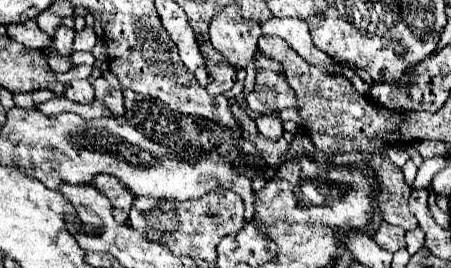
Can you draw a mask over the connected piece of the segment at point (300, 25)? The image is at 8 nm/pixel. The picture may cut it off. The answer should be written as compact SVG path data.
M271 16L265 22L259 22L263 34L271 34L271 36L279 36L283 38L303 60L309 60L309 64L317 64L317 68L325 68L327 72L335 70L335 72L343 72L345 68L337 66L333 62L333 58L329 58L325 52L321 52L319 48L315 48L315 44L311 42L309 36L309 28L305 22L295 20L295 18L277 18Z

